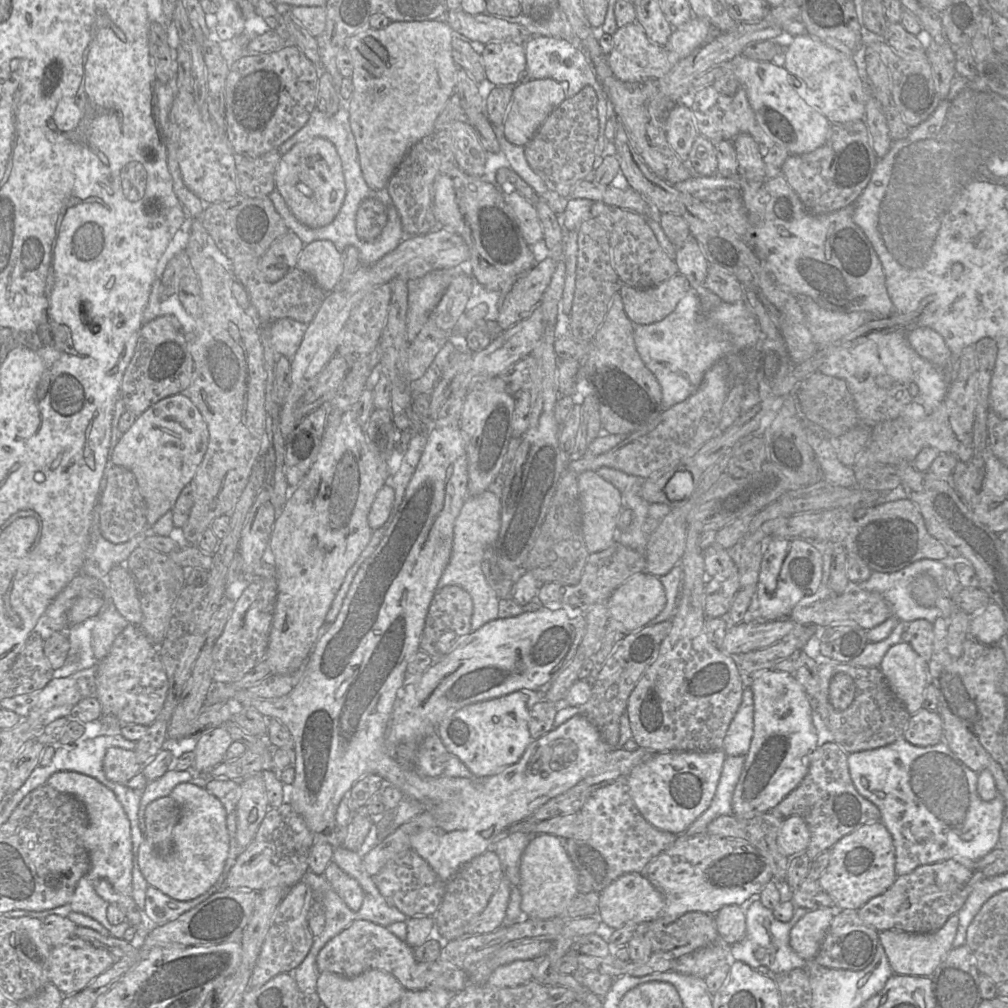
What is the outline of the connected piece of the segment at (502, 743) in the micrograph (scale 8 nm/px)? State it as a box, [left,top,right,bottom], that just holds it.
[436,691,533,777]

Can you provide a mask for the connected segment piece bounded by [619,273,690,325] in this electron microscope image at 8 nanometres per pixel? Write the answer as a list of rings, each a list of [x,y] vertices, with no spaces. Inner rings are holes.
[[[677,273],[650,288],[638,289],[624,284],[619,293],[627,316],[638,325],[664,319],[674,311],[689,288],[686,277]]]

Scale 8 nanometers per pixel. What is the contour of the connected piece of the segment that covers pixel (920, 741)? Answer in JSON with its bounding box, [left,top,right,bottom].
[903,709,943,747]

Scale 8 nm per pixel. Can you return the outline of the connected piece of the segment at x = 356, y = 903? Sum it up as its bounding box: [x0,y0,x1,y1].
[323,860,364,910]

